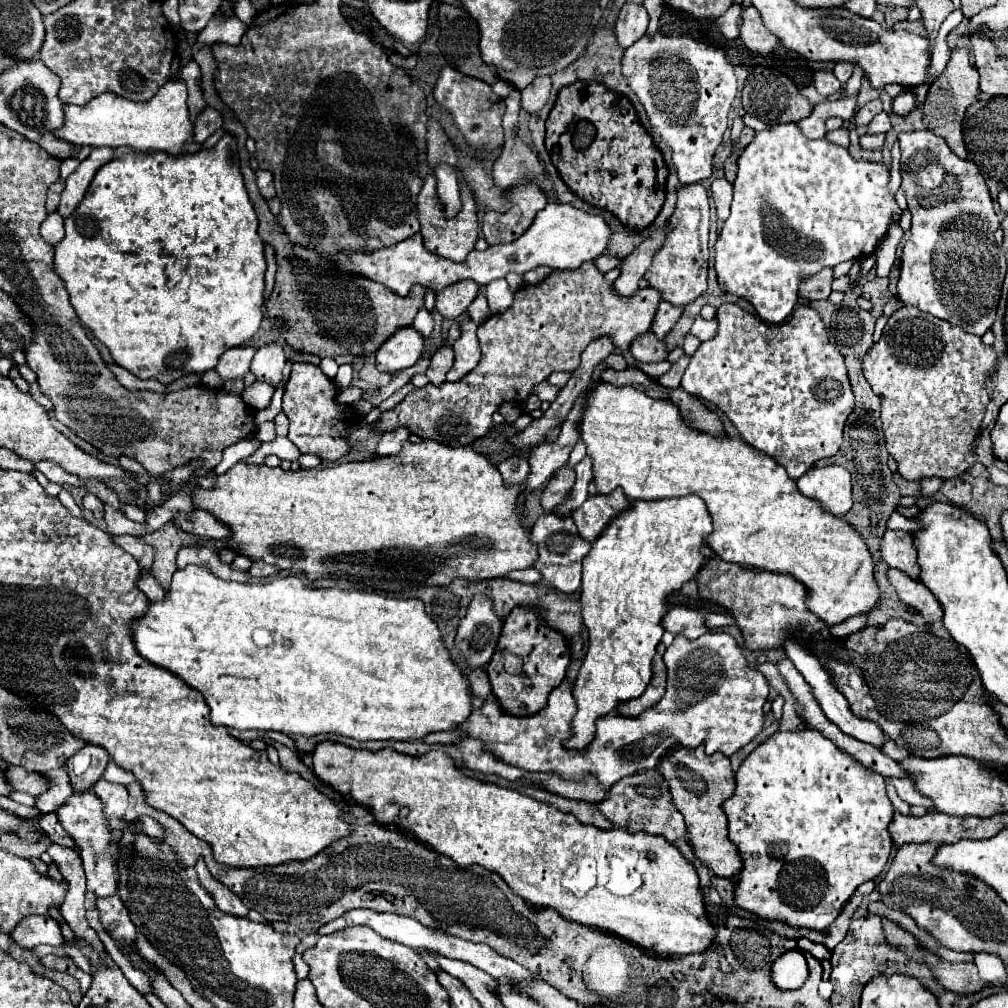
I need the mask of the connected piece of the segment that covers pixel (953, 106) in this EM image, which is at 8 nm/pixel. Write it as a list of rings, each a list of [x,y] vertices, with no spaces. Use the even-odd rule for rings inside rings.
[[[954,49],[954,55],[952,55],[948,67],[930,85],[930,91],[922,105],[922,111],[924,111],[926,129],[930,129],[934,135],[944,137],[948,147],[958,157],[966,157],[966,145],[964,145],[964,135],[962,135],[964,113],[972,103],[978,101],[978,95],[980,95],[980,73],[976,67],[970,65],[968,49]]]

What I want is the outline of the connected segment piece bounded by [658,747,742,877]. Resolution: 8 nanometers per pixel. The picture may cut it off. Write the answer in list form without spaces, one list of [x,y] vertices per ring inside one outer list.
[[[696,747],[674,751],[660,763],[658,769],[662,771],[664,779],[668,779],[676,809],[686,819],[696,857],[704,861],[718,877],[734,877],[742,869],[742,859],[738,847],[728,837],[728,819],[722,809],[722,803],[730,799],[736,789],[730,761],[720,753],[704,755],[704,749]]]

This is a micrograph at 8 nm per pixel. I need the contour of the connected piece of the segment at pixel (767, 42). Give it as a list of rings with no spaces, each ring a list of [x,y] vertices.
[[[752,5],[742,11],[740,39],[746,43],[746,47],[748,47],[750,51],[760,53],[760,55],[772,53],[774,47],[780,43],[780,41],[776,39],[776,35],[772,35],[772,33],[766,29],[766,25],[764,25],[764,21],[762,21],[758,9],[752,7]]]

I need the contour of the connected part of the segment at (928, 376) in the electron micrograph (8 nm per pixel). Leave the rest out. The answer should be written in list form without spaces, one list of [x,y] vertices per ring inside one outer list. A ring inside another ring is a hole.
[[[902,307],[888,319],[882,339],[874,343],[864,355],[862,373],[872,385],[872,391],[880,397],[880,417],[886,435],[886,449],[898,463],[898,471],[904,479],[952,479],[964,471],[964,457],[976,447],[976,435],[990,401],[986,379],[994,373],[996,361],[996,349],[984,345],[978,335],[970,335],[958,327],[952,327],[948,321],[936,319],[918,307]]]

